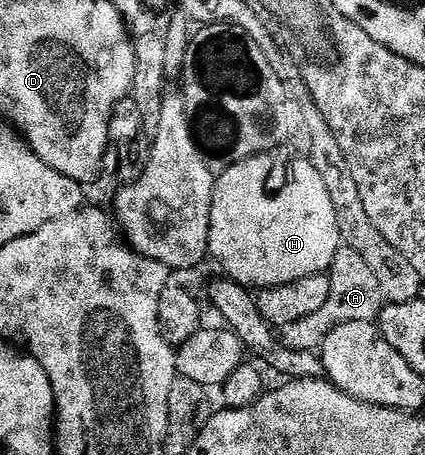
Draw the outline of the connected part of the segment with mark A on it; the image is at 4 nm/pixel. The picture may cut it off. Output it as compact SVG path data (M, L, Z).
M341 246L335 253L333 263L327 272L331 281L331 293L327 297L327 305L311 313L311 317L303 317L303 321L295 321L295 325L280 328L279 338L288 349L316 352L323 345L327 333L331 329L339 329L339 325L347 325L351 321L374 322L380 316L382 307L386 306L383 293L379 289L379 280L371 273L371 265L355 253L355 249Z

